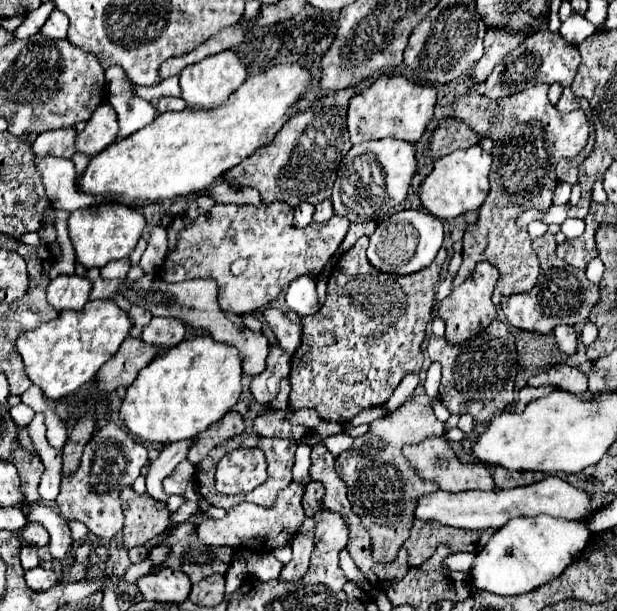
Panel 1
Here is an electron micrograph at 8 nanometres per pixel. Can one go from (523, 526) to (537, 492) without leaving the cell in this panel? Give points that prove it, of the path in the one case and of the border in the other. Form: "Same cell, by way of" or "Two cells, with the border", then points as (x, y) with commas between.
Two cells, with the border (496, 530), (504, 527), (512, 519), (518, 517), (537, 517), (541, 514), (587, 522)

